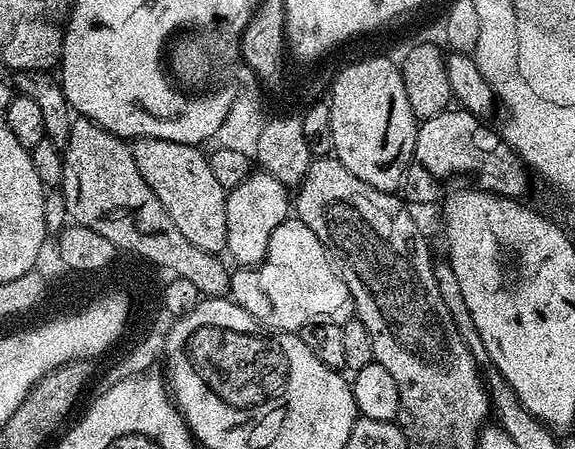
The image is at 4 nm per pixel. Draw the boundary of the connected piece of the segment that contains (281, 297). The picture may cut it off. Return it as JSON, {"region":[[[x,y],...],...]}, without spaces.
{"region":[[[296,217],[283,220],[271,233],[264,261],[230,274],[228,294],[273,333],[297,333],[309,323],[322,321],[344,325],[354,310],[353,298],[323,241]]]}

